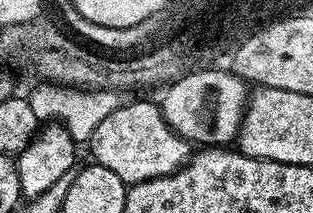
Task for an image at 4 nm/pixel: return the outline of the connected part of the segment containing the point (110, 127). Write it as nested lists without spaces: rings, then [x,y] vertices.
[[[144,99],[138,100],[137,103],[125,102],[114,113],[110,113],[94,129],[90,147],[93,155],[91,158],[106,169],[118,173],[118,177],[122,177],[126,185],[174,173],[190,158],[188,140],[176,135],[174,129],[170,129],[155,102],[147,103]]]

